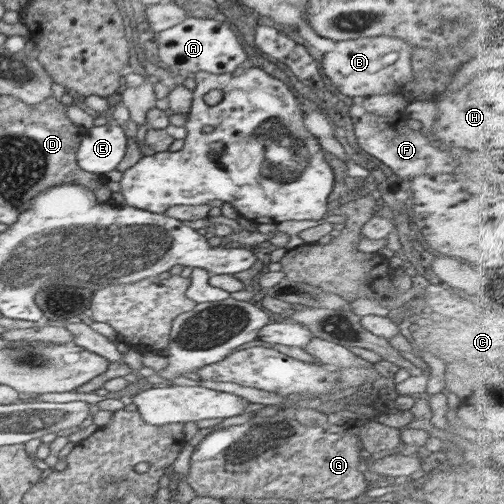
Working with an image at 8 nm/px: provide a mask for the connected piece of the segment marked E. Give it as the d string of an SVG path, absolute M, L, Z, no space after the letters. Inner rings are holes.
M108 123L84 131L76 160L78 166L92 174L106 175L116 170L128 146L128 136L121 125Z

